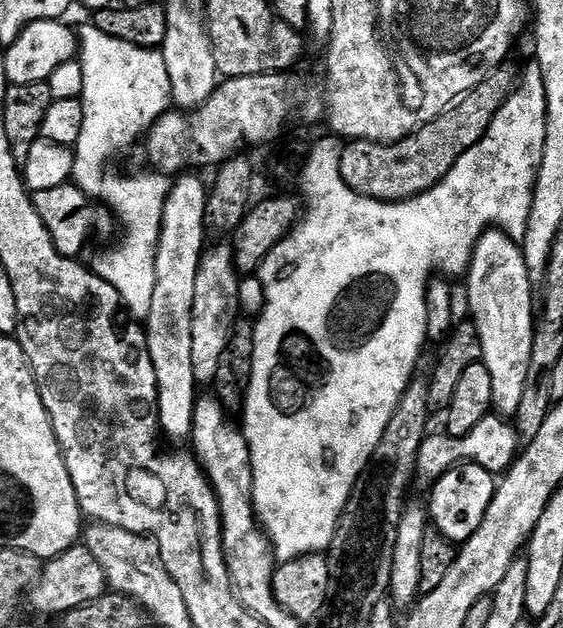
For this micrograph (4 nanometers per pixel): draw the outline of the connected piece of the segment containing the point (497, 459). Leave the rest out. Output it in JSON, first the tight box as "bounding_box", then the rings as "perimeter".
{"bounding_box":[416,414,523,486],"perimeter":[[[490,414],[471,430],[462,436],[442,436],[426,435],[421,443],[419,458],[417,459],[416,479],[421,480],[426,486],[437,483],[437,479],[448,472],[450,468],[456,468],[459,464],[478,464],[494,474],[504,474],[509,471],[509,467],[517,461],[517,457],[523,448],[523,440],[518,429],[506,417],[500,414]]]}

